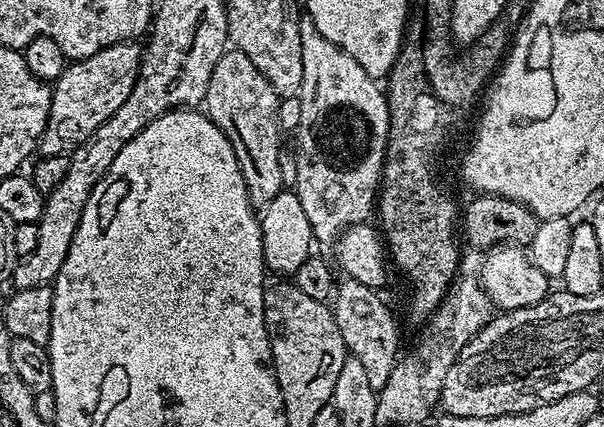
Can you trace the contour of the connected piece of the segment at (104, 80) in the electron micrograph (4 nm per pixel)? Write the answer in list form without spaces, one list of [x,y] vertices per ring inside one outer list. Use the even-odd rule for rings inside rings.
[[[129,42],[106,46],[106,50],[98,50],[98,54],[90,54],[90,58],[69,63],[54,81],[50,118],[40,139],[39,155],[66,156],[86,143],[94,130],[98,130],[98,126],[109,120],[114,110],[130,98],[130,90],[134,90],[134,82],[140,73],[141,59],[141,45]]]

